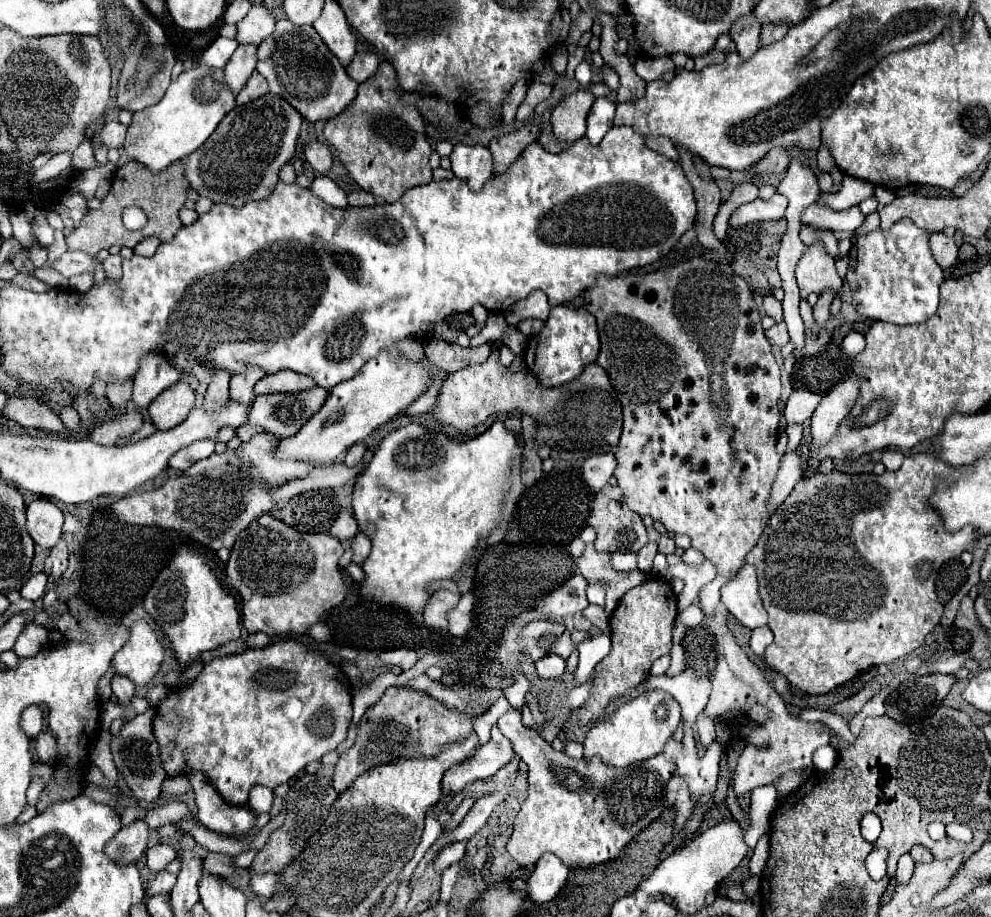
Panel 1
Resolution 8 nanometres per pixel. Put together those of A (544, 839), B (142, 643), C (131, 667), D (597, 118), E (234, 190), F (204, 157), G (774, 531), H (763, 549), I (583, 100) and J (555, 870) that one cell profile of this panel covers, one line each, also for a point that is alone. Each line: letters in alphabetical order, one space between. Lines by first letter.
A
B C
D
E F
G H
I
J

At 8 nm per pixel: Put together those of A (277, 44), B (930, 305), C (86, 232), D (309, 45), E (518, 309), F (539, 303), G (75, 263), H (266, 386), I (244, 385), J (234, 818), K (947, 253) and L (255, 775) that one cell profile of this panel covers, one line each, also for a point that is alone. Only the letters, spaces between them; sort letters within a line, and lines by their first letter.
A D
B
C
E F
G
H
I
J
K
L

